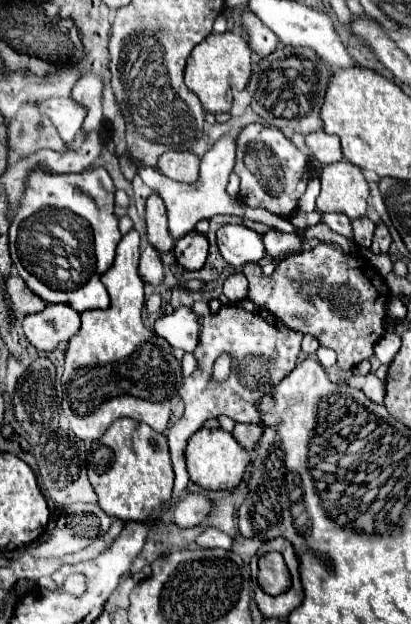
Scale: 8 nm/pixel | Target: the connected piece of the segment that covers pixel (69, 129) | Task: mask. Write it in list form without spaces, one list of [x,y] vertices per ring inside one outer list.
[[[70,97],[46,99],[38,103],[38,109],[42,109],[42,113],[52,121],[58,135],[66,143],[70,143],[78,135],[84,121],[84,107],[76,105]]]

